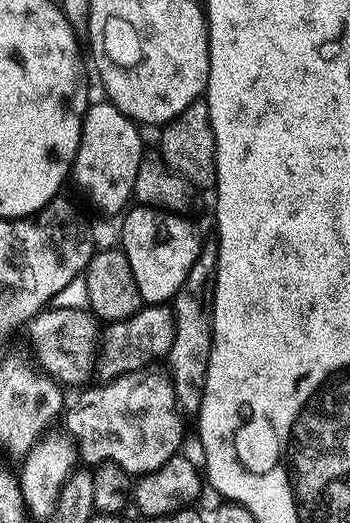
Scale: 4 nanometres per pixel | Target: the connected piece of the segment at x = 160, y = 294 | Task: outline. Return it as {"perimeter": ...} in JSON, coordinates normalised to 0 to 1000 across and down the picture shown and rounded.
{"perimeter":[[[380,392],[354,405],[354,415],[340,472],[363,499],[374,499],[374,522],[386,522],[386,545],[397,545],[406,581],[480,581],[523,537],[534,537],[534,522],[546,522],[546,507],[557,507],[557,491],[574,482],[577,451],[563,451],[529,411],[457,403],[451,396]]]}

